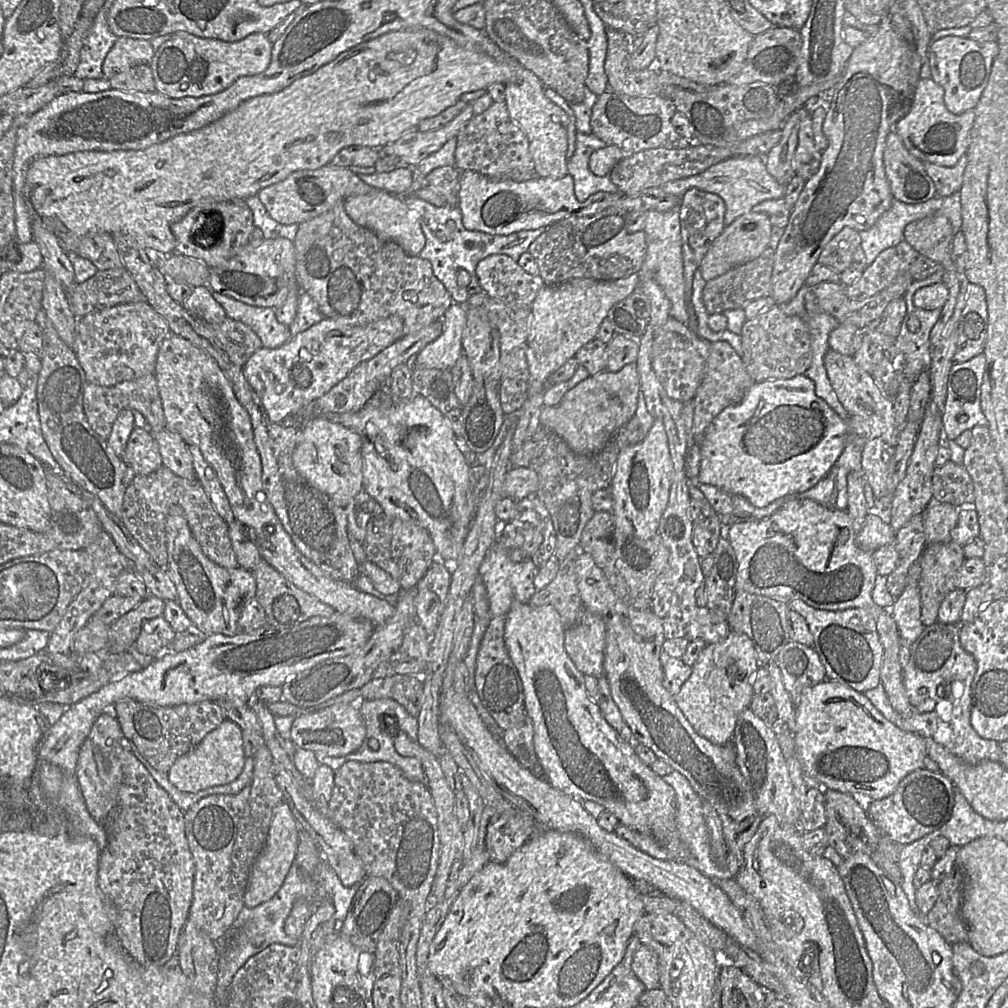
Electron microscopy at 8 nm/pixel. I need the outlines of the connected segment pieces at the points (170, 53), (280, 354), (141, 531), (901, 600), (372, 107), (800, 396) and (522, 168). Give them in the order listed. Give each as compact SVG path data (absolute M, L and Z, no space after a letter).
M187 32L170 35L155 52L149 66L156 92L170 98L202 97L217 94L244 76L264 72L270 62L272 41L264 33L250 34L237 42L201 38Z
M389 316L365 326L344 325L324 318L305 331L292 335L287 342L278 348L257 350L246 361L242 372L247 384L258 398L267 420L271 423L280 423L327 393L357 365L373 358L403 336L403 319L399 316Z
M161 467L148 475L135 475L132 478L125 490L120 521L153 560L160 567L165 567L169 557L166 521L173 508L182 510L192 535L211 561L228 569L238 566L227 522L219 515L201 485L196 480L175 475L168 467Z
M917 581L907 584L890 608L899 629L902 645L912 644L926 627L921 621L921 601Z
M413 28L385 33L342 52L331 62L320 66L313 73L299 78L279 92L247 100L238 108L226 114L222 119L200 130L178 135L165 142L141 150L88 151L35 158L25 174L26 198L32 210L32 223L35 218L38 218L44 228L59 239L68 253L74 253L79 241L83 237L93 233L107 233L113 237L116 245L128 244L136 249L155 251L163 255L173 254L176 248L176 238L171 226L193 209L212 206L222 202L246 200L252 195L257 195L262 189L285 180L294 172L315 170L328 166L335 155L345 148L371 147L380 149L389 143L395 142L404 133L416 129L422 120L436 116L454 105L465 93L486 90L490 85L495 83L506 84L516 81L521 76L522 68L525 67L509 55L502 56L504 59L498 62L480 50L462 47L451 38L426 28Z
M798 375L791 379L754 382L746 391L742 401L725 408L714 418L703 434L698 443L700 449L700 466L696 482L698 484L709 484L722 491L744 496L753 506L764 508L787 495L798 494L815 486L829 473L847 444L853 444L862 449L866 441L866 435L859 421L854 421L851 418L841 418L824 400L815 394L815 385L813 381L805 375Z
M494 101L486 111L474 116L458 133L455 141L454 166L459 170L472 170L491 178L505 178L512 172L533 172L529 140L511 120L503 102Z

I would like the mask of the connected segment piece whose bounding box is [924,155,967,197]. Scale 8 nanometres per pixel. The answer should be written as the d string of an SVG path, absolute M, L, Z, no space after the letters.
M962 156L952 167L939 166L926 162L925 170L932 179L938 196L950 196L960 190L963 182L963 173L967 165L966 156Z

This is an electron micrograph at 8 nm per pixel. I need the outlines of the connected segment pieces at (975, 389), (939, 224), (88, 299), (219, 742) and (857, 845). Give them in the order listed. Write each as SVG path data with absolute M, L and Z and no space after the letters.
M984 354L951 367L947 376L947 397L943 411L943 440L955 440L964 431L975 426L988 426L988 420L981 409L981 387L986 369Z
M927 216L909 223L904 229L906 242L943 266L951 263L953 235L952 225L945 216Z
M124 268L99 271L68 291L68 303L77 319L120 304L145 302L146 297Z
M227 718L199 744L180 756L168 769L167 775L170 783L178 790L197 792L234 781L241 774L245 761L243 731L234 721Z
M826 789L824 795L827 822L825 829L827 832L827 844L834 848L836 852L846 859L857 852L864 852L872 856L874 862L890 877L894 882L901 883L901 872L899 865L893 862L881 851L877 851L881 838L881 831L875 826L867 811L862 807L855 797L848 793L837 790Z

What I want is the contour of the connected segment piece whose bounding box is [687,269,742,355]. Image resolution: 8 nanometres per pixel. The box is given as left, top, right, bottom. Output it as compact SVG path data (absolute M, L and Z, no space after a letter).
M698 269L694 274L692 282L691 305L690 303L688 305L690 317L687 327L697 333L697 335L708 344L727 342L741 355L742 344L740 335L736 335L728 330L713 332L707 325L709 316L706 309L702 307L702 293L706 283Z

